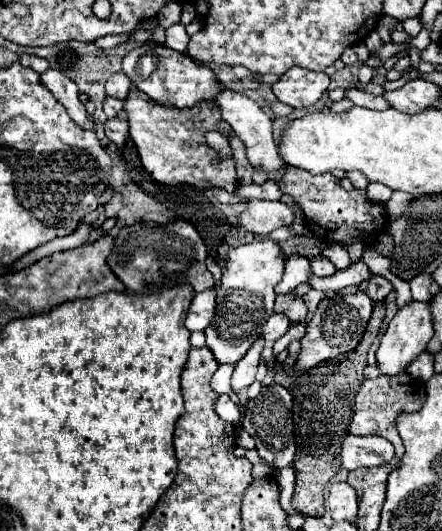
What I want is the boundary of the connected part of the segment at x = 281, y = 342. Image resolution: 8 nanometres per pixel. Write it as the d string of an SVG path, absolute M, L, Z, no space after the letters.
M301 322L294 326L291 326L287 333L277 340L273 346L273 354L276 357L281 351L283 351L292 341L300 341L305 335L306 324Z

